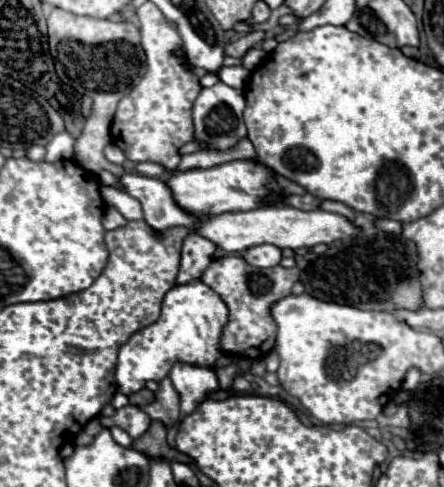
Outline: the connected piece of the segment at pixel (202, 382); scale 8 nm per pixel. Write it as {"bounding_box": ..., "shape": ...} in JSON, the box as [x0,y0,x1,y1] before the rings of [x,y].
{"bounding_box":[167,362,218,448],"shape":[[[176,362],[170,370],[170,380],[180,394],[180,416],[178,422],[168,428],[167,442],[175,448],[175,436],[180,428],[182,418],[192,414],[196,406],[206,400],[206,394],[218,390],[218,378],[212,368],[200,368],[186,362]]]}

